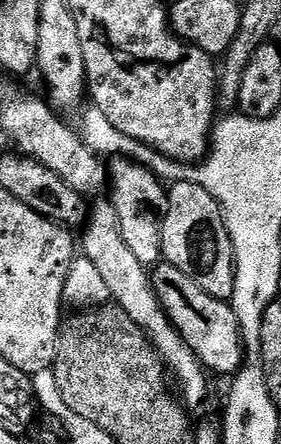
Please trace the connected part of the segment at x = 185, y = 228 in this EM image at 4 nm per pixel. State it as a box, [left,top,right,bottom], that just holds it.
[161,179,235,302]

